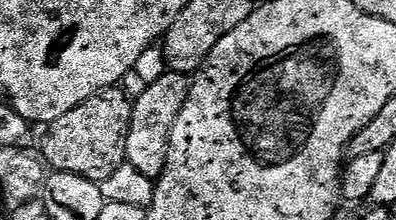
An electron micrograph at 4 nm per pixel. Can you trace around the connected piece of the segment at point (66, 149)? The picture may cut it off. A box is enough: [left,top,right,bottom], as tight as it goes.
[40,89,133,183]

